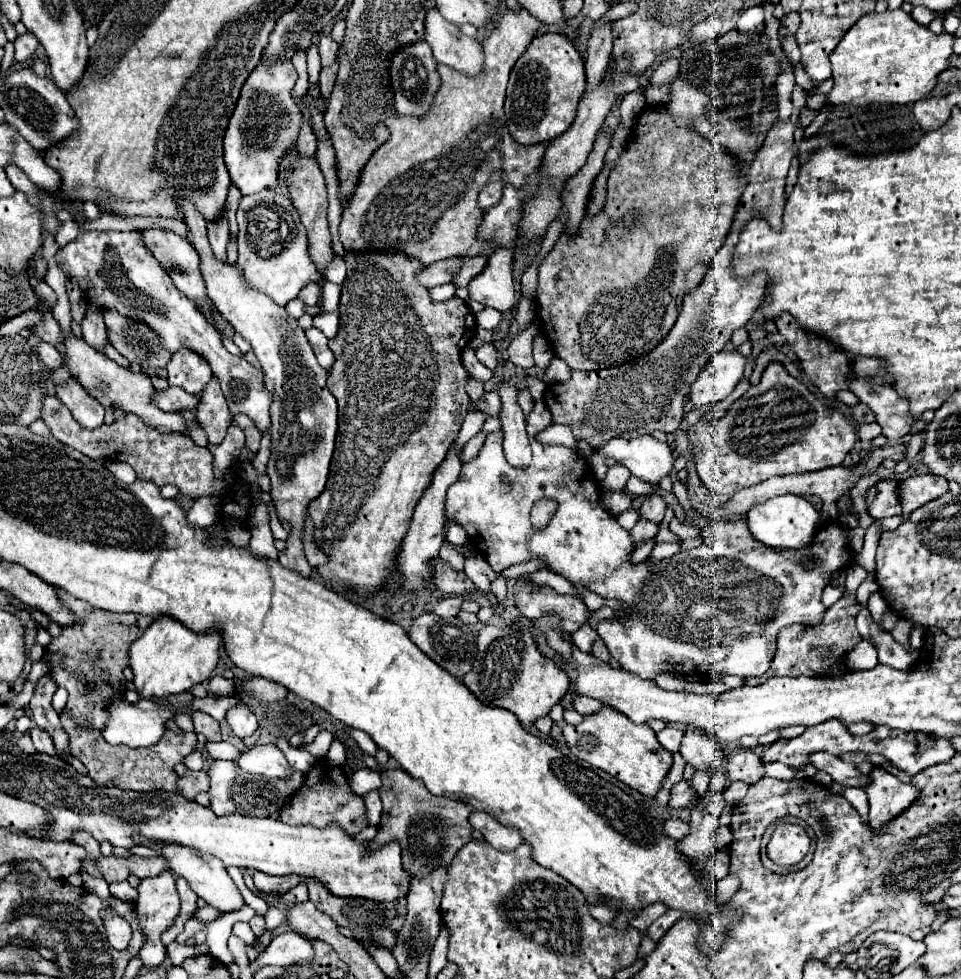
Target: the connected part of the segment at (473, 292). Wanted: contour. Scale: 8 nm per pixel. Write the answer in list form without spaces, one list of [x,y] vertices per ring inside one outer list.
[[[495,250],[489,258],[489,266],[481,272],[481,276],[475,276],[467,290],[469,298],[475,302],[481,302],[483,306],[491,306],[499,312],[507,312],[515,306],[515,288],[511,278],[511,264],[513,264],[513,252],[511,250]]]

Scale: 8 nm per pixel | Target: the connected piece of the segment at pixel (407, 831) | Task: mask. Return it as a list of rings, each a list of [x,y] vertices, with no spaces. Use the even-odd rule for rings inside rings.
[[[385,770],[381,774],[383,786],[379,790],[383,800],[383,816],[377,836],[369,846],[383,846],[389,840],[397,840],[403,848],[403,864],[411,876],[425,876],[443,862],[451,862],[463,844],[471,838],[471,826],[467,822],[471,806],[447,796],[433,796],[421,780],[411,778],[405,770]]]

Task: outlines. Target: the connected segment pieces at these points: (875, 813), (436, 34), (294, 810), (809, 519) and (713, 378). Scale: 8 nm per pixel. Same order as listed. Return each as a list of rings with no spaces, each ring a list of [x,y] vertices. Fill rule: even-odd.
[[[881,766],[871,770],[869,780],[871,782],[865,786],[865,794],[869,798],[869,824],[873,828],[883,828],[885,822],[895,818],[901,808],[907,808],[919,796],[911,784],[901,782]]]
[[[437,8],[427,12],[425,40],[431,46],[437,62],[447,64],[469,76],[481,72],[483,68],[481,44],[475,38],[461,34],[459,26],[445,20]]]
[[[319,758],[319,762],[307,772],[303,786],[291,796],[291,800],[279,812],[279,820],[287,822],[287,824],[307,822],[307,824],[315,824],[315,826],[339,822],[349,834],[359,834],[363,828],[369,826],[363,798],[349,788],[349,780],[347,780],[343,768],[331,764],[327,758]]]
[[[783,494],[783,496],[775,496],[767,502],[753,506],[747,512],[747,526],[753,534],[753,538],[763,542],[769,548],[803,550],[813,542],[813,538],[821,526],[821,518],[819,518],[817,510],[803,496]]]
[[[721,350],[715,354],[691,384],[687,396],[689,402],[693,406],[707,406],[725,400],[733,392],[735,384],[743,378],[745,362],[747,360],[739,352]]]

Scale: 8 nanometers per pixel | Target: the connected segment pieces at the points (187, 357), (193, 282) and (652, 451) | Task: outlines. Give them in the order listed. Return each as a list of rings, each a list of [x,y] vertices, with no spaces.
[[[175,352],[167,364],[167,372],[171,386],[179,386],[195,396],[201,396],[203,388],[213,378],[209,364],[205,364],[205,360],[201,360],[195,352]]]
[[[153,228],[153,230],[141,230],[141,232],[143,232],[143,238],[145,238],[145,246],[147,246],[153,254],[157,254],[159,262],[161,262],[161,264],[165,266],[165,270],[169,272],[173,284],[175,284],[189,300],[193,300],[193,304],[195,304],[199,310],[207,312],[207,314],[213,318],[213,324],[215,324],[227,338],[233,338],[233,336],[235,336],[235,330],[231,328],[231,324],[223,318],[223,314],[219,314],[219,312],[215,312],[215,310],[211,308],[211,300],[209,300],[207,288],[205,288],[205,280],[203,280],[203,274],[201,274],[201,270],[199,270],[199,254],[197,254],[197,250],[195,250],[187,240],[179,238],[179,236],[173,234],[173,232],[167,232],[167,230],[155,230],[155,228]]]
[[[639,436],[639,438],[631,438],[631,440],[625,440],[625,438],[617,438],[617,440],[611,440],[609,444],[605,444],[605,448],[601,450],[595,450],[591,454],[591,464],[593,464],[593,474],[597,476],[597,482],[601,486],[601,490],[605,492],[605,464],[603,460],[611,456],[615,458],[619,464],[623,464],[625,468],[629,468],[629,472],[633,476],[637,476],[639,480],[643,482],[649,482],[649,484],[659,484],[665,476],[669,476],[673,472],[673,466],[675,466],[675,458],[673,458],[673,450],[663,444],[663,442],[657,442],[653,436]]]

